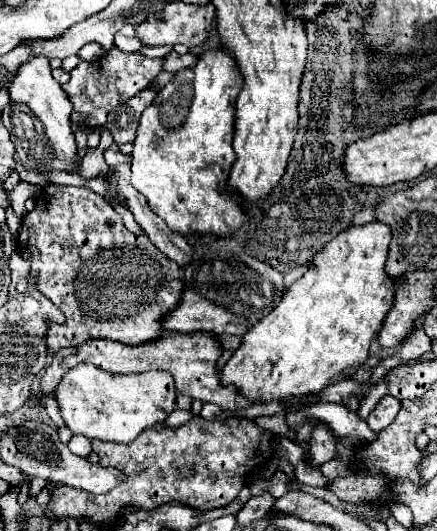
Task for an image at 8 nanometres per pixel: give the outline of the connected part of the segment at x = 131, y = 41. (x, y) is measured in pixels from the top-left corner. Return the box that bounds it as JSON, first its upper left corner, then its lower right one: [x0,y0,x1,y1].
[114,32,143,52]

